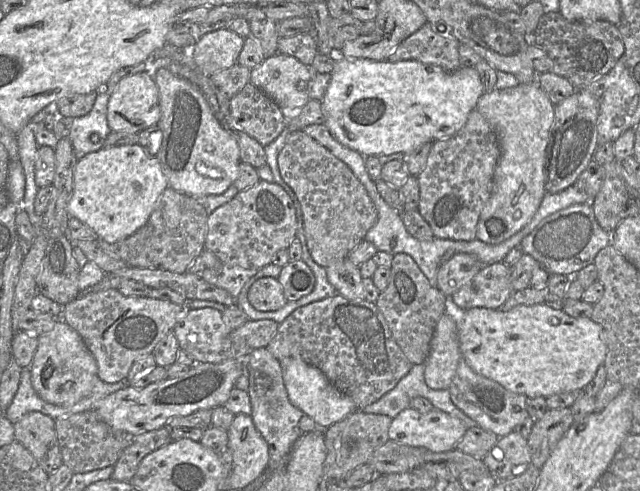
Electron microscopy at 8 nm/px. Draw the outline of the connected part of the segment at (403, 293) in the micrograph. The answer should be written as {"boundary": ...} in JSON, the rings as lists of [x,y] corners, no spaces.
{"boundary":[[[406,253],[393,255],[390,278],[386,289],[380,292],[375,304],[406,358],[413,364],[424,364],[436,325],[445,311],[446,296],[432,287],[416,262]]]}

